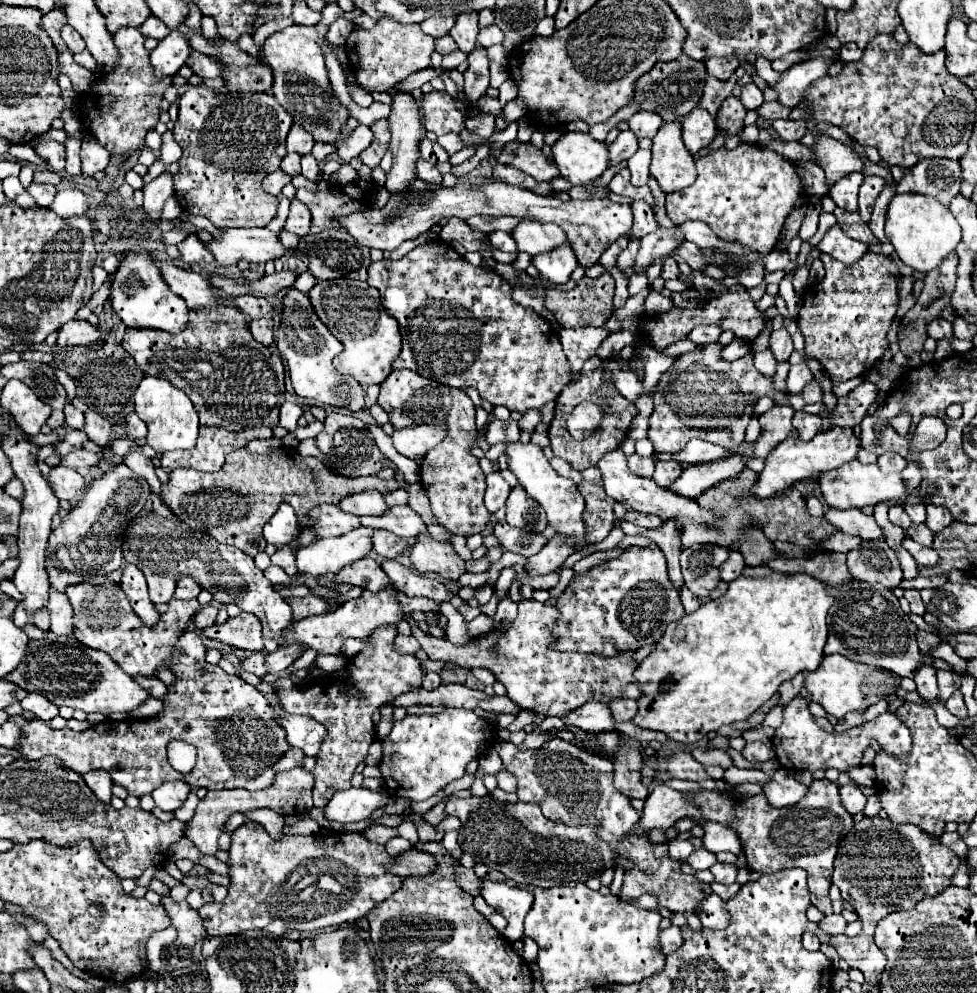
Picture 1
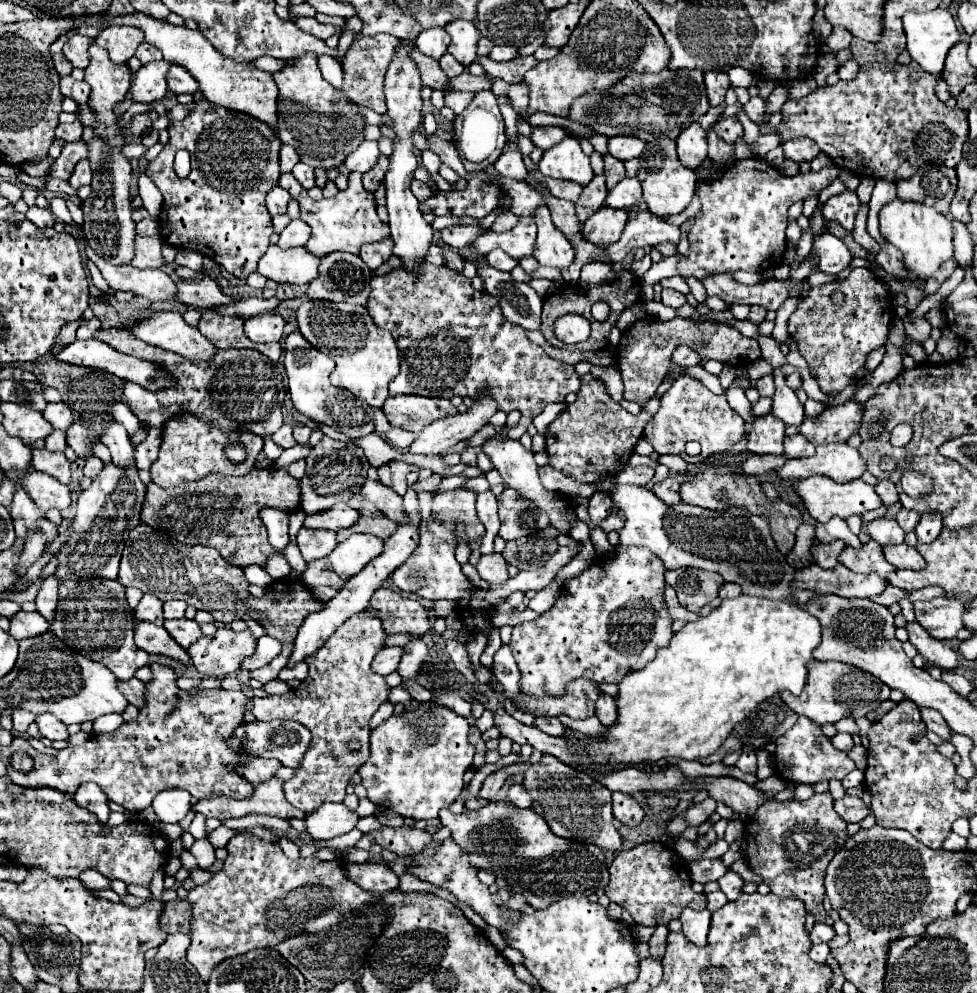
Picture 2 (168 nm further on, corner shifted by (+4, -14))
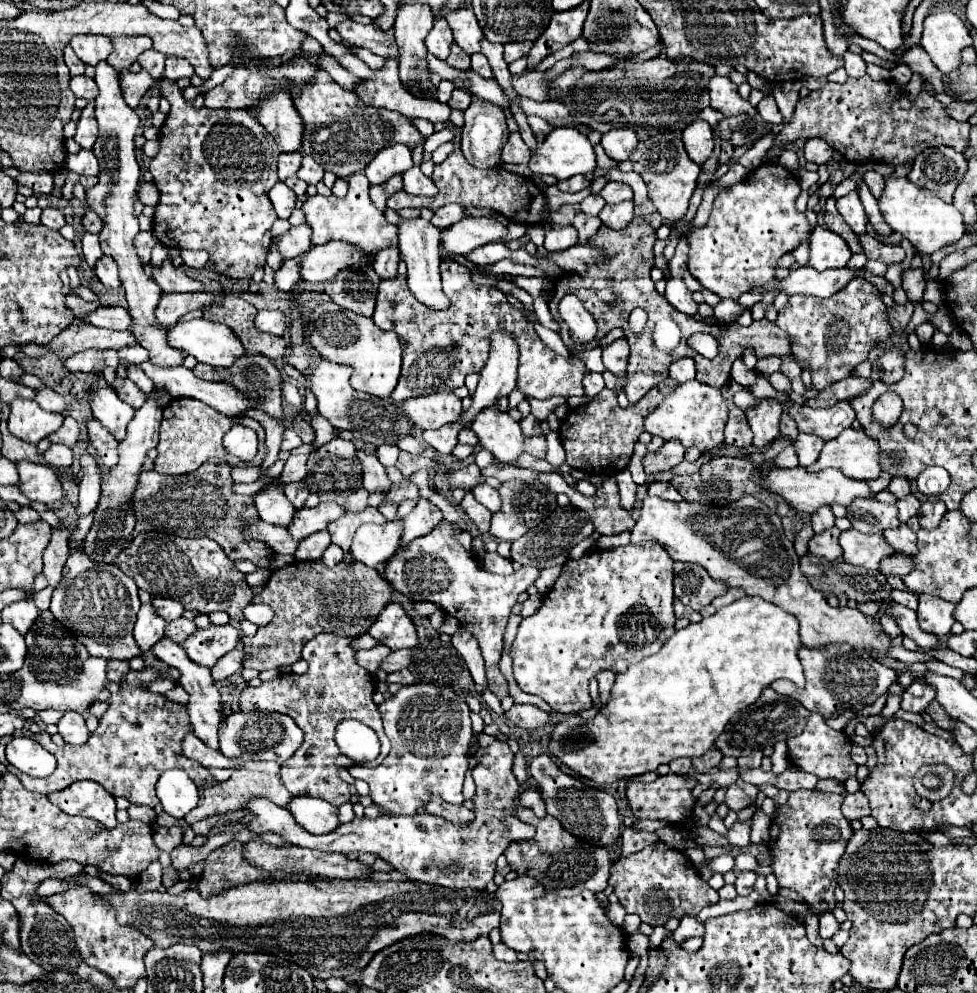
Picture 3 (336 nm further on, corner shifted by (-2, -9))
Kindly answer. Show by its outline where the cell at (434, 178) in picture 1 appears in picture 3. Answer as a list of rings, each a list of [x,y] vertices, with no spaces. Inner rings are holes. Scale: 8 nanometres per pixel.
[[[412,167],[410,171],[402,173],[404,177],[404,191],[412,193],[412,195],[424,195],[424,197],[434,197],[436,195],[436,185],[430,177],[426,177],[420,167]]]

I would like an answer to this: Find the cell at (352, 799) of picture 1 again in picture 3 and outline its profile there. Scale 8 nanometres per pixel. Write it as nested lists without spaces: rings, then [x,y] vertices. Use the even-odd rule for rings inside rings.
[[[294,797],[288,805],[288,811],[294,815],[298,825],[302,825],[308,833],[314,835],[330,833],[340,825],[338,807],[326,803],[324,799]]]

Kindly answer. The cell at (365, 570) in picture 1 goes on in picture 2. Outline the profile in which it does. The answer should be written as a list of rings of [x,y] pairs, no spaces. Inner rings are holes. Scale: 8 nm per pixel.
[[[322,558],[322,560],[314,560],[314,562],[308,562],[308,568],[304,570],[302,574],[302,580],[306,586],[314,588],[314,586],[334,586],[334,588],[344,588],[346,582],[334,574],[330,568],[328,568],[328,558]]]

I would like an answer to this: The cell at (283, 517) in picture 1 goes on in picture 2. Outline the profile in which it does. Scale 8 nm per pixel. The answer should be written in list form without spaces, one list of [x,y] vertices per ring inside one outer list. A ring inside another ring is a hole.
[[[264,506],[264,510],[260,510],[260,520],[268,530],[268,540],[278,552],[288,544],[288,516],[288,512],[278,508]]]

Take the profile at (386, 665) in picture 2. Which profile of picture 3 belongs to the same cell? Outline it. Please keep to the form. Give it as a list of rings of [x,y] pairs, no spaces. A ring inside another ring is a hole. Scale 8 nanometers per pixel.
[[[376,645],[376,647],[368,649],[368,651],[358,651],[358,653],[356,653],[356,659],[358,659],[358,663],[360,663],[362,667],[366,667],[368,671],[378,673],[382,661],[384,661],[386,655],[390,655],[390,653],[392,653],[390,647],[386,647],[386,645]]]

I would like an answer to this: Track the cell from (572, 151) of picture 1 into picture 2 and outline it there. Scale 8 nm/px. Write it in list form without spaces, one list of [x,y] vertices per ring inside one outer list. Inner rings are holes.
[[[566,136],[556,146],[544,150],[544,156],[538,162],[538,168],[548,178],[574,180],[582,186],[586,186],[594,176],[592,168],[590,168],[590,160],[582,152],[580,142],[570,136]]]

